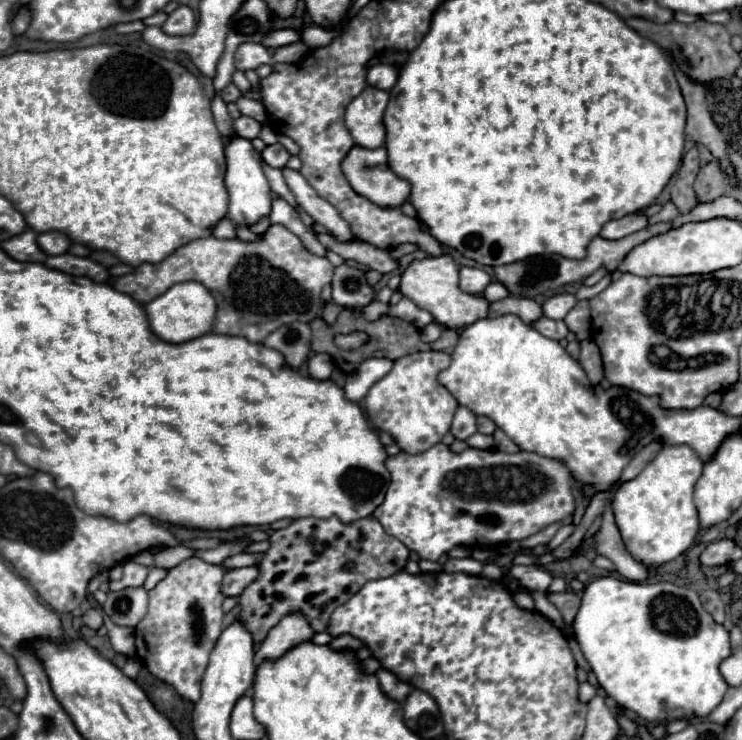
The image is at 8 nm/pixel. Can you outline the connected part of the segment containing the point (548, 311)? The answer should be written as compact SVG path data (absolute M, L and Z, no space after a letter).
M571 293L553 295L551 299L547 299L543 303L543 315L549 319L563 319L575 307L575 303L577 303L577 299Z

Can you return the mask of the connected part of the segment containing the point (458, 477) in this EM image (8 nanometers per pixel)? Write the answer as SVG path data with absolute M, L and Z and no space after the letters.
M437 443L435 447L427 449L425 453L419 455L409 455L409 453L397 453L393 457L387 457L385 461L389 473L391 473L391 483L385 491L385 499L383 503L373 511L373 517L383 525L383 529L397 537L409 551L415 551L421 559L429 559L429 561L437 561L443 553L447 553L449 549L463 545L463 547L491 547L491 545L499 545L505 541L519 541L519 539L527 539L531 535L535 535L537 531L545 529L547 525L555 523L555 521L563 521L565 517L569 517L575 511L575 501L571 495L571 473L569 469L557 461L557 459L547 459L535 453L527 453L527 451L519 451L519 453L503 453L503 451L481 451L481 449L465 449L461 453L455 453L449 449L449 445L445 443Z

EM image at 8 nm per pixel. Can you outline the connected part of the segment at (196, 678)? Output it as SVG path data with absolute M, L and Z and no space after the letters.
M189 557L183 563L175 565L167 571L167 577L159 581L149 591L149 611L143 621L135 627L135 635L139 637L139 655L147 669L161 681L169 683L183 699L197 701L201 697L201 677L207 667L209 655L217 643L217 637L223 631L223 593L221 579L225 575L223 565L211 565L199 557Z

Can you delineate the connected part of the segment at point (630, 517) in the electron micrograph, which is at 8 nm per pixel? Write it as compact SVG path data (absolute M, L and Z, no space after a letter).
M665 445L657 457L631 481L623 483L611 503L627 551L645 565L659 567L687 551L699 535L701 523L693 501L693 487L703 461L691 447Z

